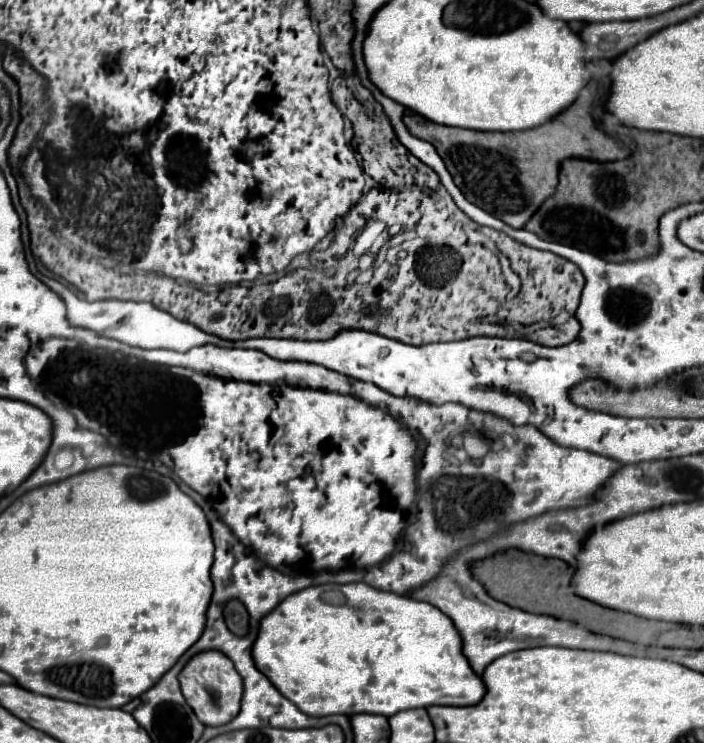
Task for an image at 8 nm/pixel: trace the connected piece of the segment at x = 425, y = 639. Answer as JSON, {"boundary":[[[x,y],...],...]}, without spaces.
{"boundary":[[[364,582],[342,584],[342,586],[336,586],[336,584],[312,586],[312,588],[306,588],[306,590],[300,590],[292,596],[288,596],[284,602],[280,602],[280,606],[276,606],[276,610],[272,610],[272,614],[268,614],[268,618],[264,618],[264,622],[260,622],[260,634],[258,634],[258,642],[254,646],[252,656],[254,656],[258,670],[270,678],[270,682],[280,690],[280,694],[284,694],[290,702],[294,702],[308,716],[382,714],[382,716],[390,718],[396,712],[410,710],[410,708],[428,708],[432,704],[470,706],[470,704],[478,704],[486,696],[486,686],[484,686],[482,678],[478,674],[474,674],[468,658],[462,652],[462,638],[460,638],[456,626],[452,626],[452,620],[446,618],[444,612],[436,610],[436,606],[432,606],[428,602],[420,602],[410,596],[398,596],[398,594],[372,590],[372,586],[368,586]]]}

